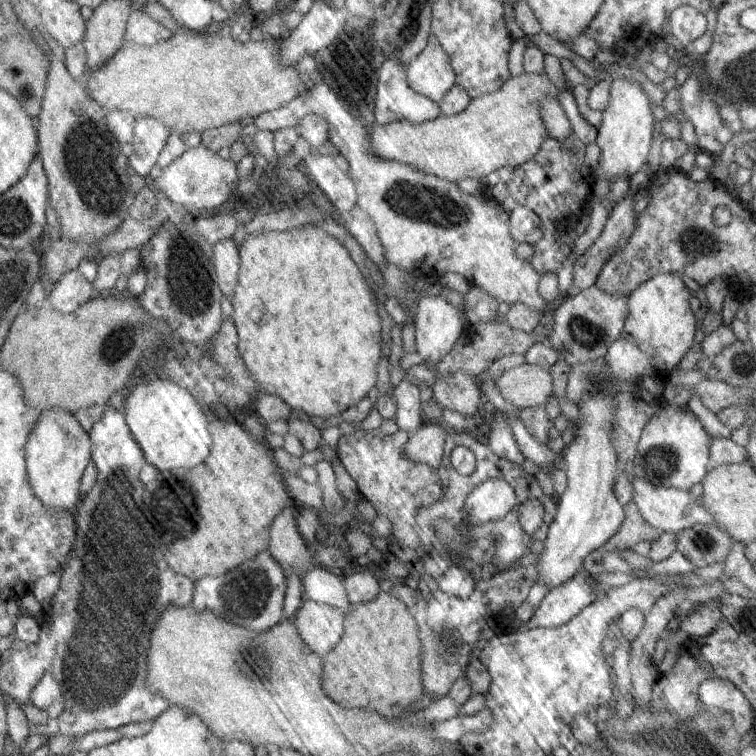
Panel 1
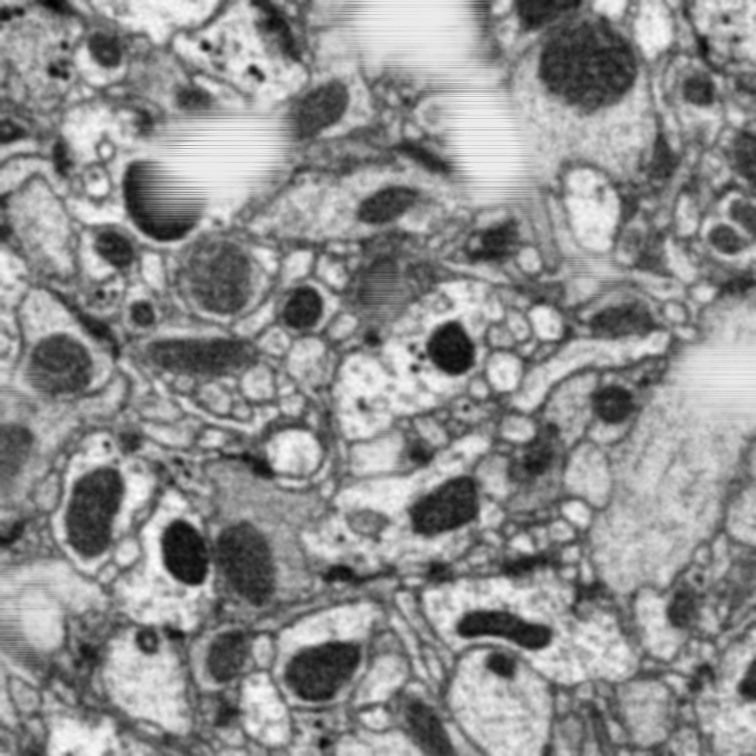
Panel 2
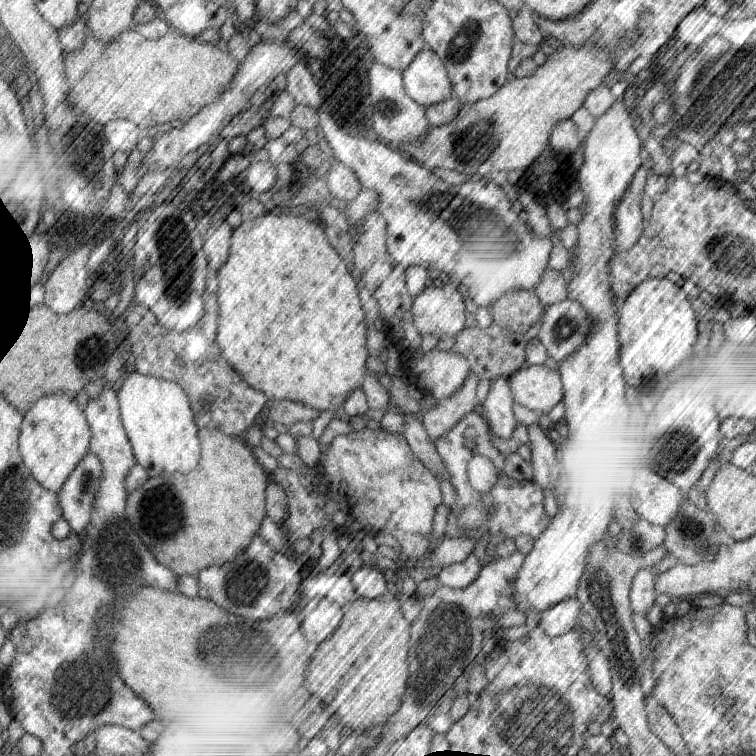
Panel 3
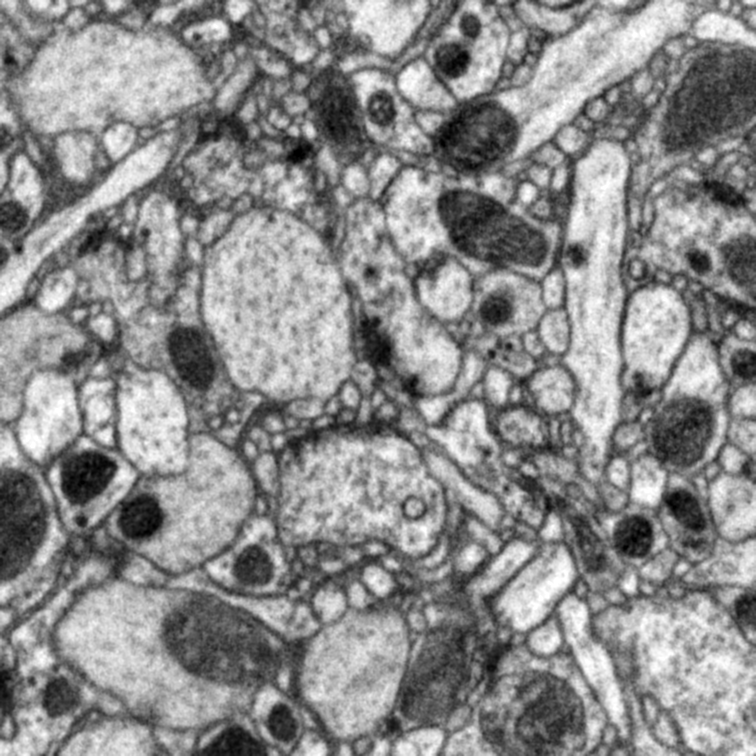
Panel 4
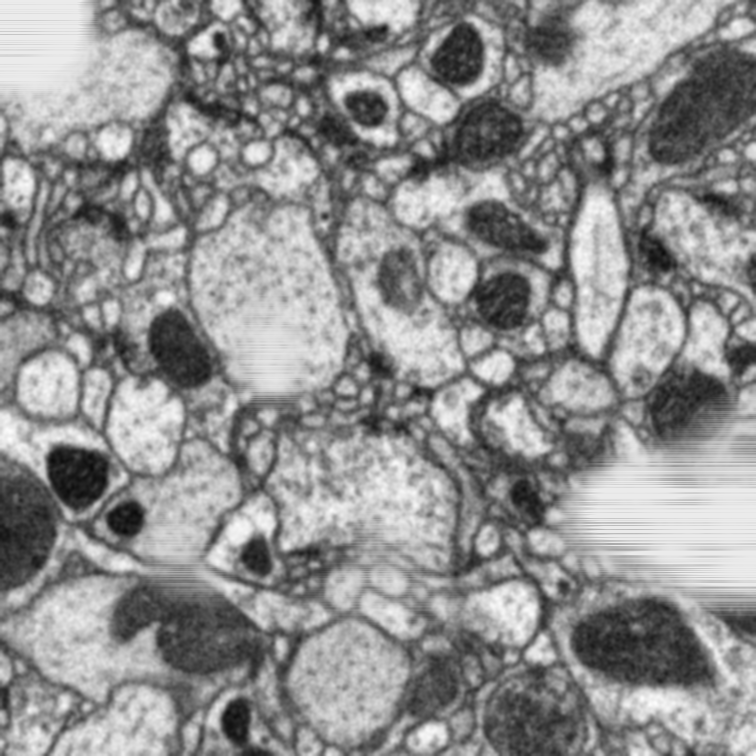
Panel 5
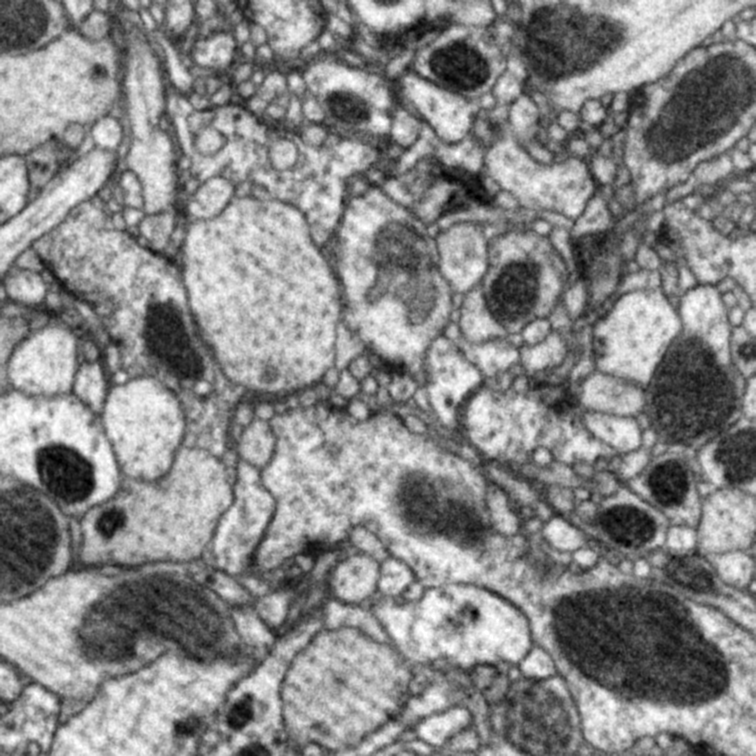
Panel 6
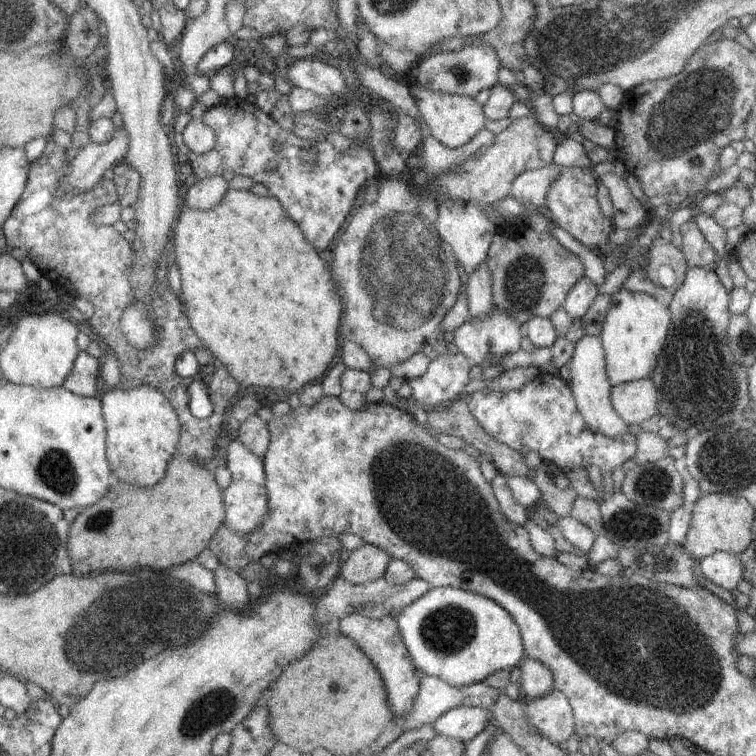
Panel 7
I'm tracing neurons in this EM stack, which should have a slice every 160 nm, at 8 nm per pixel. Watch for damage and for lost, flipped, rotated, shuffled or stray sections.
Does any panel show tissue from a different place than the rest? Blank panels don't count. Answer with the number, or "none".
2

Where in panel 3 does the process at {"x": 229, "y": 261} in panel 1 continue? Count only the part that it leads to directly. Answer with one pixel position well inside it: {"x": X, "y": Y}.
{"x": 216, "y": 240}

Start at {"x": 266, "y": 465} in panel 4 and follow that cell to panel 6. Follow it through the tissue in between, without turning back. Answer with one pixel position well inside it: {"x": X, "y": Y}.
{"x": 255, "y": 445}

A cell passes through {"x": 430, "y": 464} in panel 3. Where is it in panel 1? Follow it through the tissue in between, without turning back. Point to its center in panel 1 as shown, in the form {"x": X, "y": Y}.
{"x": 406, "y": 396}

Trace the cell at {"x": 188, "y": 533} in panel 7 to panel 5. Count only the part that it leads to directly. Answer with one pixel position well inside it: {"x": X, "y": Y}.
{"x": 171, "y": 519}

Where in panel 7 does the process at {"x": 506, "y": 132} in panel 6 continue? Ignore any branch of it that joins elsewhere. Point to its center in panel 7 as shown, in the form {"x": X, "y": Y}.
{"x": 571, "y": 199}

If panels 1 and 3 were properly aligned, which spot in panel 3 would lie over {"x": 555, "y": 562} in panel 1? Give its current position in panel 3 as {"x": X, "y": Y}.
{"x": 555, "y": 562}

